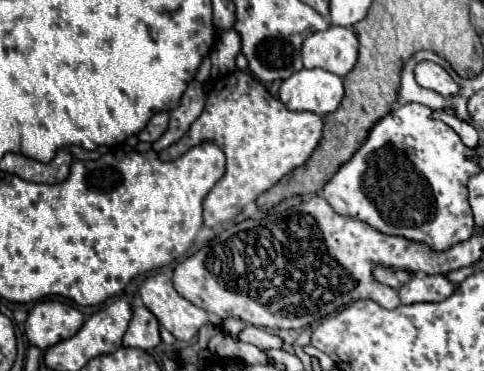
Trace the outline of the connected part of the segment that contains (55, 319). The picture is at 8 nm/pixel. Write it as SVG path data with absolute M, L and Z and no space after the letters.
M48 299L34 305L26 319L26 335L30 345L46 351L48 347L72 337L84 319L70 303Z

